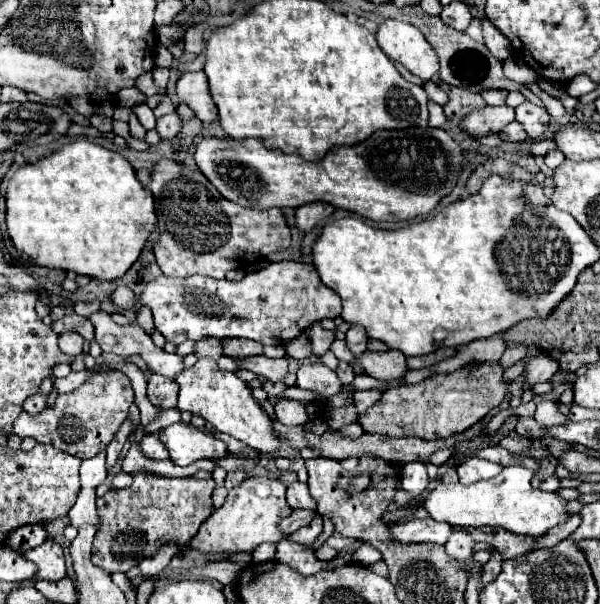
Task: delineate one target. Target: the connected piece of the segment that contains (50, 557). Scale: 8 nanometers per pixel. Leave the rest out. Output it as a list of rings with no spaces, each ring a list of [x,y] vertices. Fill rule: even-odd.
[[[45,540],[41,546],[23,554],[27,560],[35,562],[39,572],[37,580],[61,580],[65,578],[65,558],[57,542]]]

